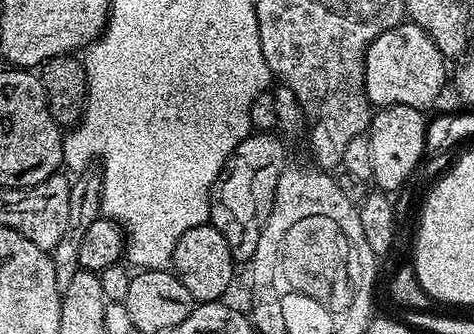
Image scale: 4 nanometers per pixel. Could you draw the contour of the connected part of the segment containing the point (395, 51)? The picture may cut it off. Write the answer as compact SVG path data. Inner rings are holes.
M403 23L384 31L366 49L364 87L371 106L407 105L429 110L429 105L448 85L447 58L436 47L436 43L420 26Z

